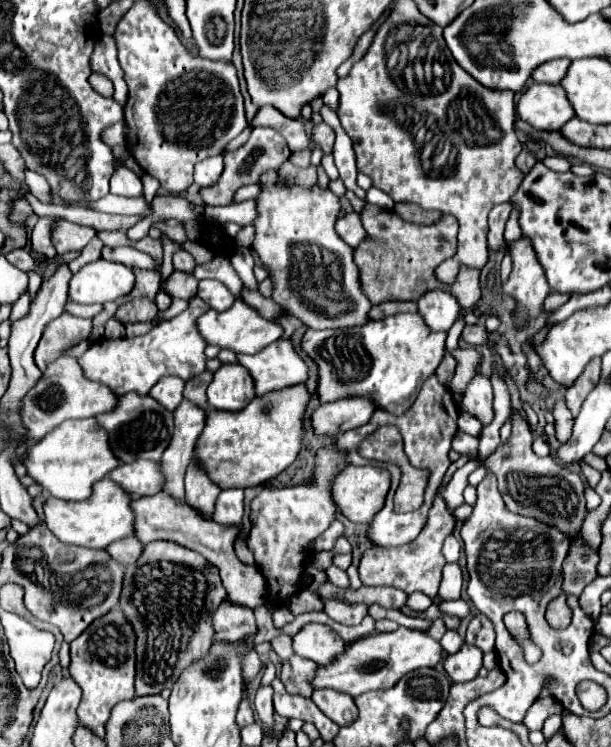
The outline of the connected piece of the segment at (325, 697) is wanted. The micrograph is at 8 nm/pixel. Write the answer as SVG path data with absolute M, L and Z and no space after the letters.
M315 690L311 700L317 704L317 708L327 718L331 718L339 726L347 726L359 716L359 710L355 708L355 700L351 696L347 696L347 694L343 694L343 692Z

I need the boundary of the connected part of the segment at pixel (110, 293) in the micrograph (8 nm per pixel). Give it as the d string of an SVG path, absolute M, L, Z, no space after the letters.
M99 258L73 274L69 284L69 298L79 304L105 304L125 296L133 288L133 282L135 276L131 268Z

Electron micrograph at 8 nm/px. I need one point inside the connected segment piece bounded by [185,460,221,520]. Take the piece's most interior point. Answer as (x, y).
(201, 493)

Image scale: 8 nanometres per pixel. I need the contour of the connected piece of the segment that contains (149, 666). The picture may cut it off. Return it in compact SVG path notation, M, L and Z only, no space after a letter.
M151 542L143 546L143 554L139 556L139 560L125 568L123 590L119 598L119 606L127 620L131 620L137 636L137 696L159 694L163 688L173 686L187 664L205 656L215 636L215 630L211 628L211 616L221 598L225 598L225 590L219 578L219 570L211 566L203 556L175 542Z

